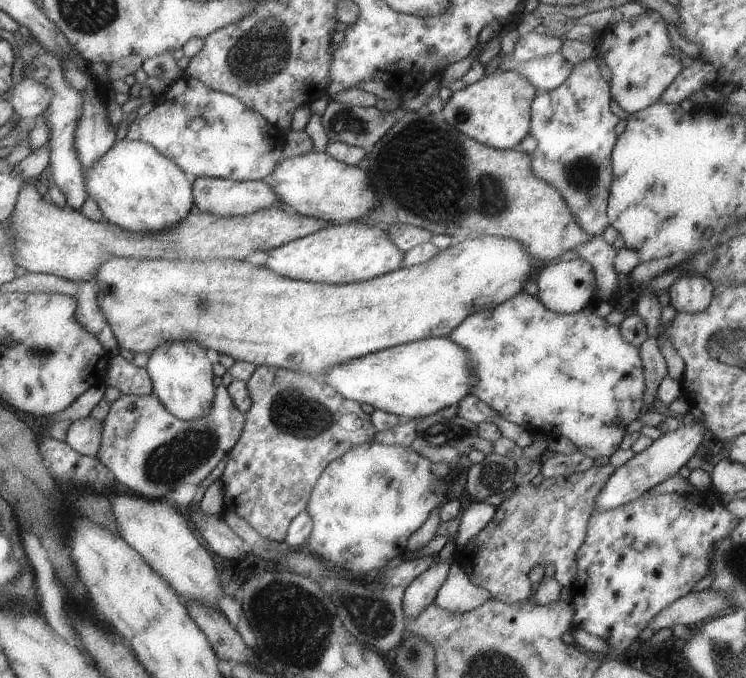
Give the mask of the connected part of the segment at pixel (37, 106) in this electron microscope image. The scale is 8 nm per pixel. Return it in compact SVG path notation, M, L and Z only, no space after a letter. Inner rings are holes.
M22 79L22 82L12 85L10 104L21 118L32 118L43 115L50 106L52 93L50 88L32 79Z

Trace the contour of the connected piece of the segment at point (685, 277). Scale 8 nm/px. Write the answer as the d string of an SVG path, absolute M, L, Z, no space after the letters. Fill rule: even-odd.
M680 274L670 286L668 294L671 305L677 311L696 314L710 306L710 301L714 298L714 285L700 274Z

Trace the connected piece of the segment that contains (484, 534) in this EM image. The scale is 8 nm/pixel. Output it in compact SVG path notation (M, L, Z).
M608 463L604 466L591 466L586 472L578 472L578 474L569 474L566 476L558 476L558 478L545 478L539 486L534 486L531 483L521 483L520 485L515 487L514 494L512 494L511 498L506 498L503 502L496 507L496 514L494 518L486 524L484 528L482 528L482 532L478 532L474 538L470 538L470 542L466 544L466 548L458 548L458 552L456 552L456 556L454 557L454 561L458 566L461 566L468 575L470 582L474 584L474 586L479 586L480 588L485 588L492 594L491 598L494 600L498 600L504 603L515 603L516 601L522 602L528 599L532 599L532 595L530 594L531 585L528 580L528 572L534 568L534 566L548 566L548 564L552 564L555 568L555 578L558 582L566 588L571 587L578 574L578 567L575 565L577 562L577 552L580 546L582 546L582 542L586 538L587 526L589 522L589 518L596 506L596 498L598 498L598 494L602 492L603 486L606 486L608 480L610 480L610 475L614 474L614 471L617 468L612 466L612 463Z

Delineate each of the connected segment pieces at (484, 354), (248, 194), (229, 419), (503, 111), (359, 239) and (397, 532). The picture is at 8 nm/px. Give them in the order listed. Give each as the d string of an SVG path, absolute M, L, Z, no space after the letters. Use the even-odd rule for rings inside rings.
M526 291L516 294L514 298L506 300L494 308L494 310L483 310L478 314L470 315L460 326L457 326L450 334L450 340L462 346L470 358L470 366L474 370L476 376L476 384L472 386L472 394L480 398L494 410L499 416L504 417L507 421L519 424L522 428L530 430L530 432L540 432L544 436L550 438L568 438L573 442L580 451L590 458L604 458L604 456L612 456L615 450L620 446L627 444L627 438L639 422L640 414L642 414L642 405L645 390L645 378L643 373L643 362L640 356L639 348L632 346L630 342L624 342L618 325L608 324L605 318L600 318L596 314L595 307L584 307L581 311L574 314L558 314L549 311L539 298L530 296Z
M198 177L192 184L192 192L194 193L195 210L214 214L214 216L244 216L245 214L254 214L259 210L272 208L272 206L278 206L292 216L300 216L294 208L283 204L282 200L278 198L278 194L265 181L235 181L218 177Z
M220 385L215 388L214 404L207 411L206 416L196 420L182 420L170 414L162 406L156 395L122 395L118 400L110 403L110 410L102 421L102 444L98 459L115 476L118 486L150 500L164 500L171 502L171 494L180 484L199 485L234 445L237 444L245 425L245 413L238 410L234 404L228 388Z
M496 70L453 94L440 114L452 128L475 141L495 149L512 149L530 134L531 104L538 93L518 72Z
M364 222L331 224L314 234L266 251L263 266L289 279L326 284L350 284L382 276L403 267L404 252L390 240L388 233Z
M372 441L347 450L326 466L312 489L307 506L313 524L306 544L308 550L333 566L344 566L364 574L384 568L396 556L404 556L408 539L428 520L430 512L450 501L448 482L433 474L431 465L431 460L418 454L412 446Z

